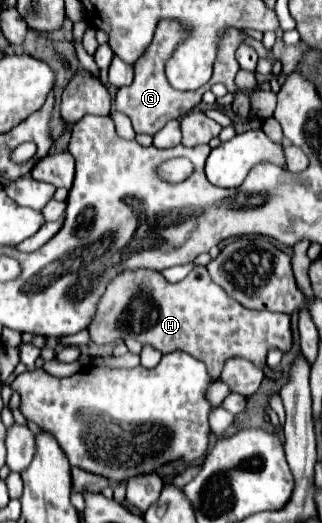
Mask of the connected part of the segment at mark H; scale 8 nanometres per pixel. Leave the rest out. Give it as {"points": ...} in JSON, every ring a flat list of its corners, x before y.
{"points":[[195,266,189,276,177,284,167,282,161,272,155,270,123,272,123,276,109,282,97,306,97,316,89,324,89,332,91,340,97,344,109,344,131,336,163,354,173,352,175,348,185,350,207,366,213,380,219,378,223,364,229,358,245,358,257,368,263,368,271,348,285,354,293,346,289,314,259,312,241,306,225,296,221,286,209,280,205,266]]}

